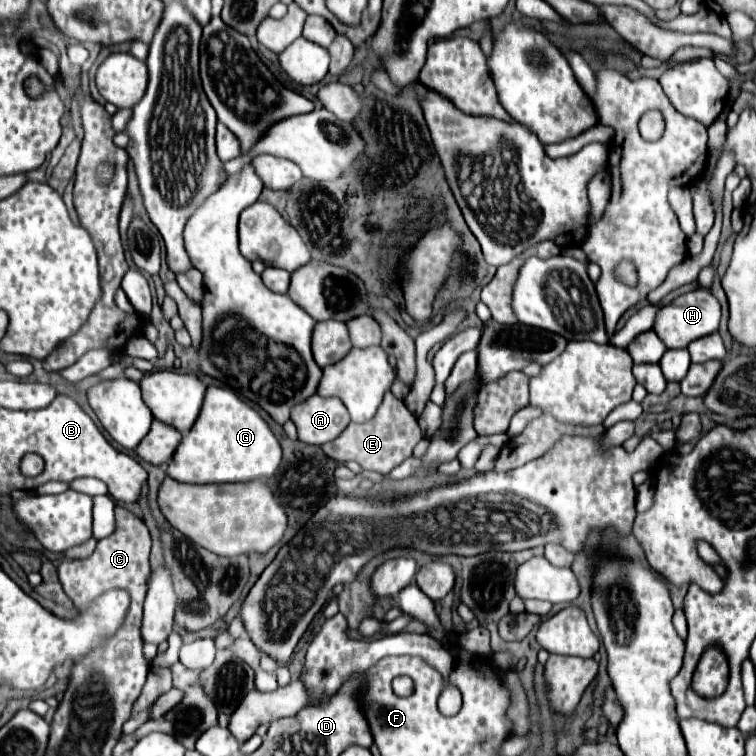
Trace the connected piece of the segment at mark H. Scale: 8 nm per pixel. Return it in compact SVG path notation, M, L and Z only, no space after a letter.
M694 289L690 293L676 297L670 305L662 307L656 313L656 321L654 321L652 329L668 349L684 349L684 347L688 347L690 341L718 331L718 323L720 323L720 303L718 303L718 299L706 289Z

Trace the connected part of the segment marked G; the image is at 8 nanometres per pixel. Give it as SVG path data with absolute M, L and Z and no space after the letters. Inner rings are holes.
M210 385L194 427L182 437L174 451L174 467L168 475L182 483L234 483L274 475L282 449L266 421L227 385Z

